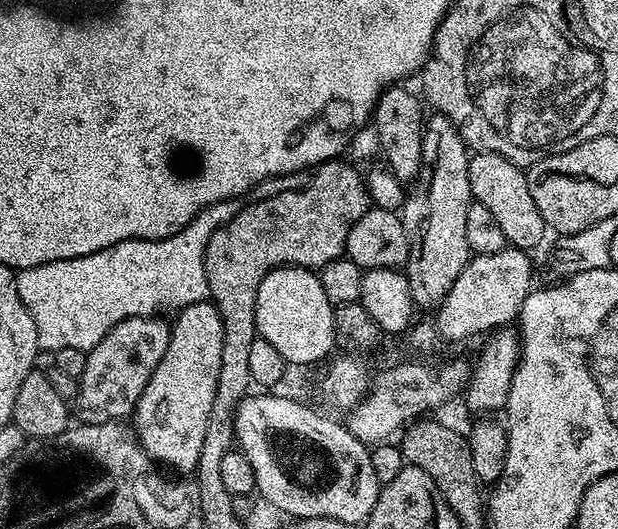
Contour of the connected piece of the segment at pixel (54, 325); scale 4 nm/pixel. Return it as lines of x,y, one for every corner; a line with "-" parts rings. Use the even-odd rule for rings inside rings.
228,198
211,204
199,211
182,230
175,232
170,238
132,238
111,248
91,252
87,256
55,260
39,264
35,268
16,271
19,300
23,300
23,308
27,308
27,312
31,312
31,320
35,320
38,347
42,351
49,350
48,352
56,352
59,348
79,348
88,352
107,336
107,332
111,332
111,328
115,328
115,324
123,320
153,316
172,306
180,308
206,301
209,298
205,271
207,240
211,240
211,236
215,236
215,232
223,228
227,220
235,220
242,205
241,198

